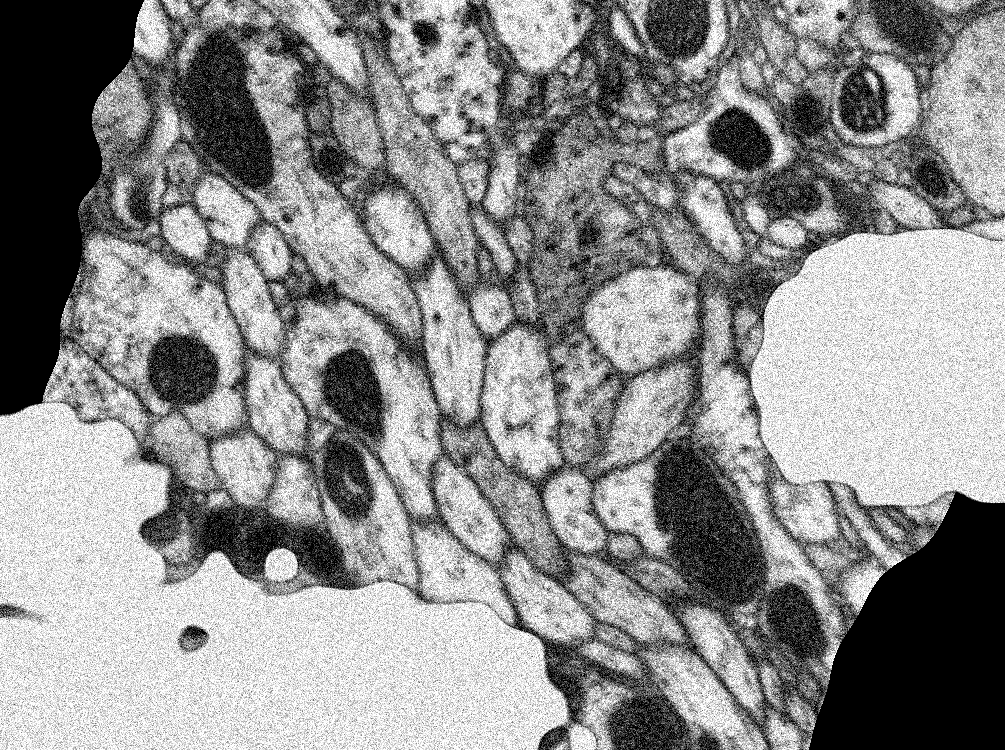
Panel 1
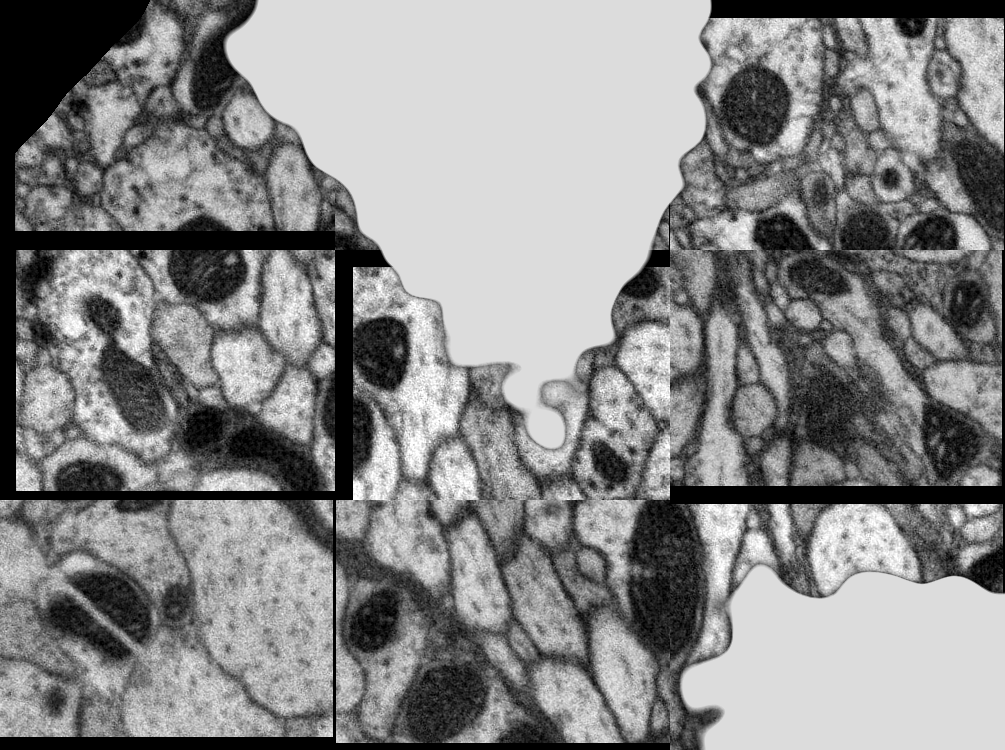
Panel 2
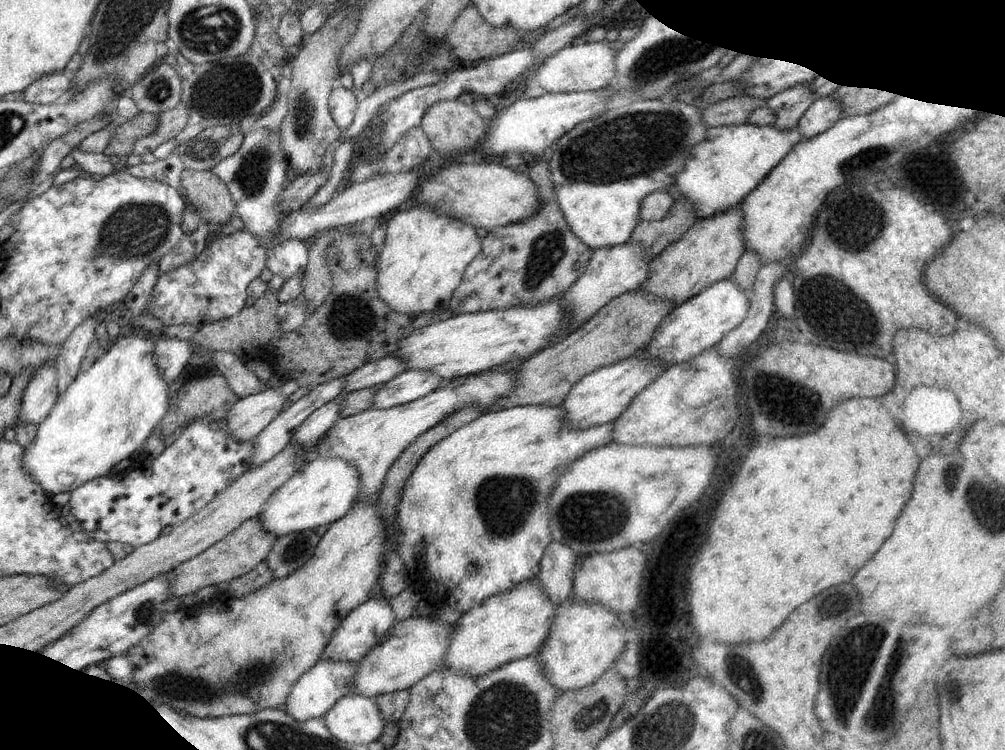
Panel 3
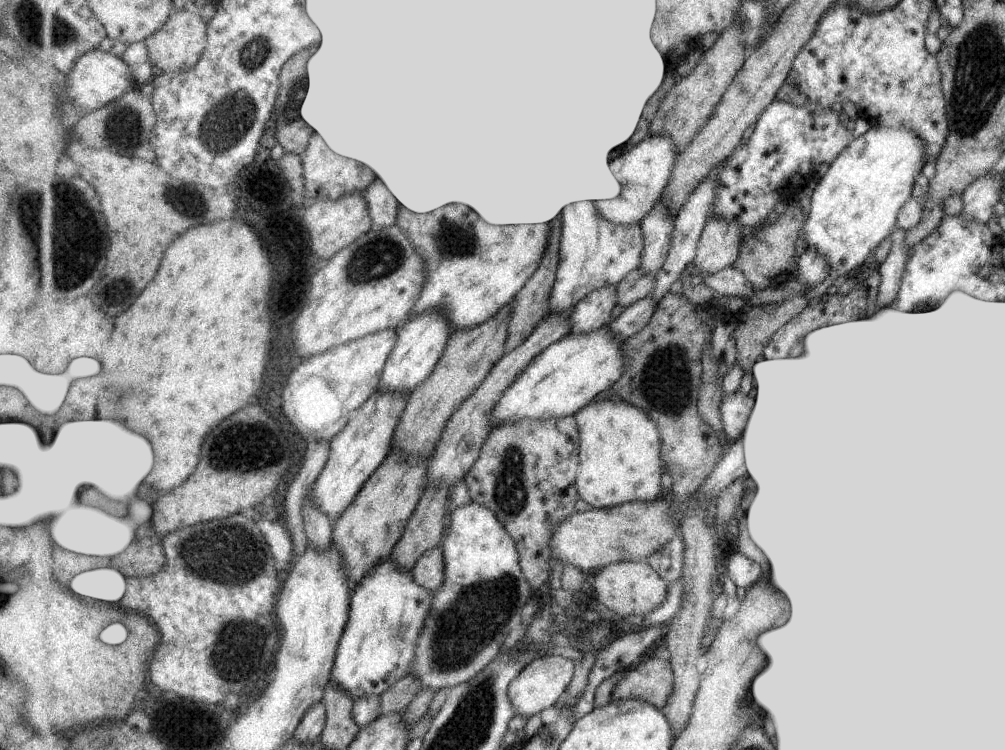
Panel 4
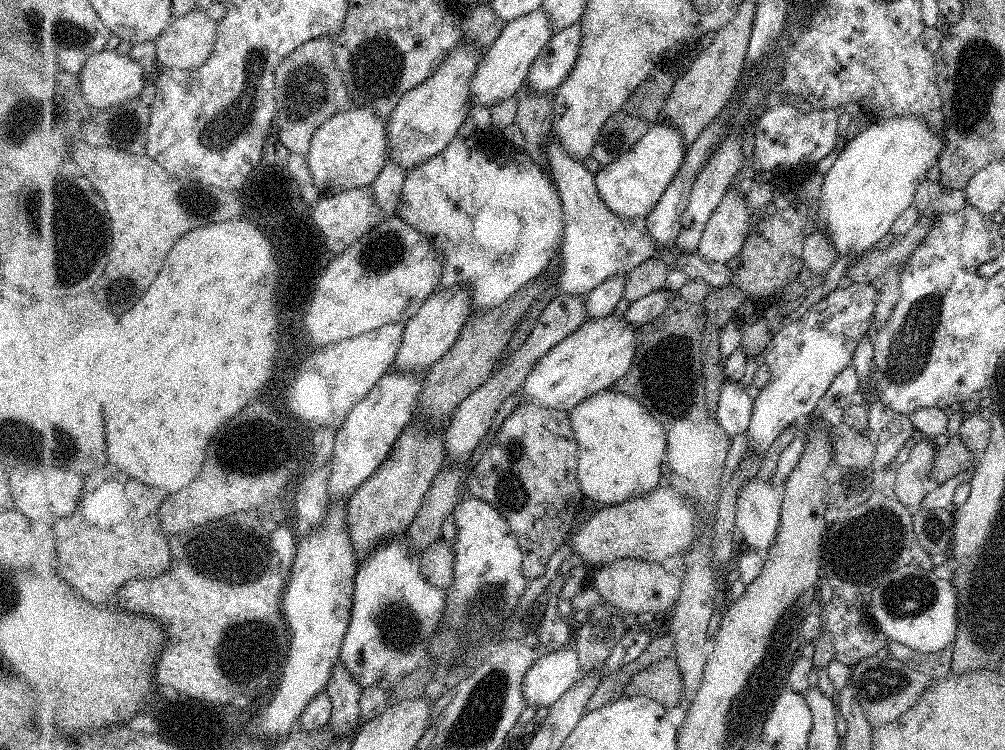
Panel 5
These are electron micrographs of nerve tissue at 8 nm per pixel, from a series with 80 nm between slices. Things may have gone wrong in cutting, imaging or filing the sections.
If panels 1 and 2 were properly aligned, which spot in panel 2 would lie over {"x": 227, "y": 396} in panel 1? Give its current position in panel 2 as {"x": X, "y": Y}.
{"x": 247, "y": 306}

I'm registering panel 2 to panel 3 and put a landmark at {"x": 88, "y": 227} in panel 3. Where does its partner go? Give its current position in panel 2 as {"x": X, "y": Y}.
{"x": 771, "y": 56}

